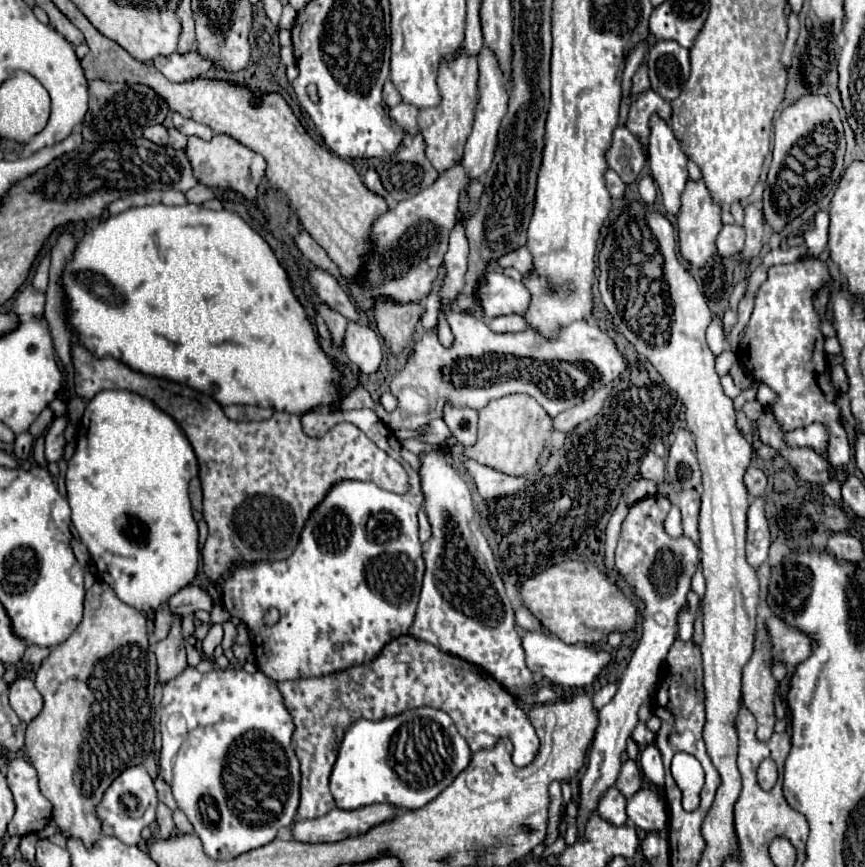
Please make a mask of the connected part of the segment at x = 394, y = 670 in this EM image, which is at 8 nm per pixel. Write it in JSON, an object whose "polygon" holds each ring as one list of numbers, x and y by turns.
{"polygon":[[401,635,387,643,369,665,325,677,283,681,279,683,279,691,295,721,293,741,301,763,301,803,295,821,321,817,335,809,329,779,339,743,355,719,383,719,427,705,449,713,473,753,491,749,501,739,509,739,513,743,513,763,527,767,535,759,535,751,539,751,539,737,527,711,499,681,477,665,443,653,435,645,411,635]]}

